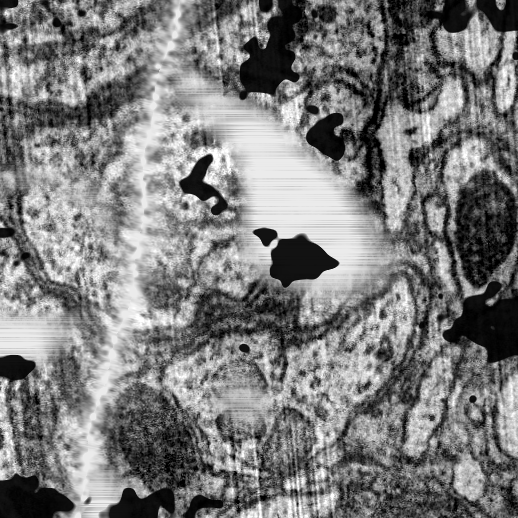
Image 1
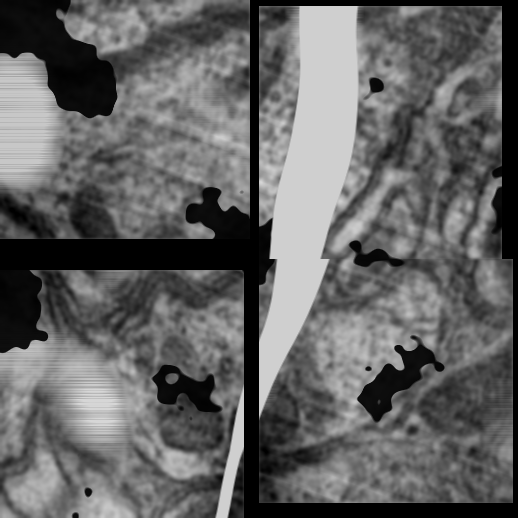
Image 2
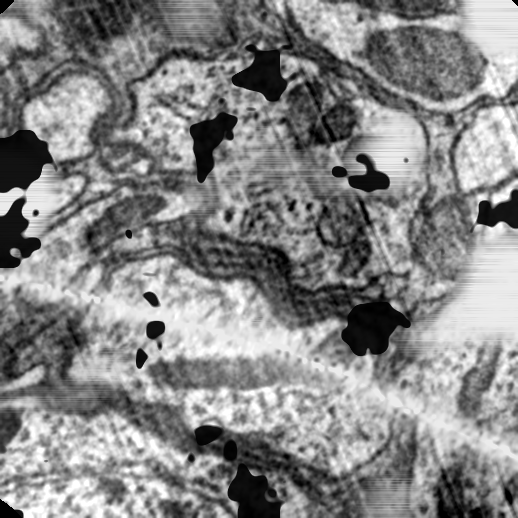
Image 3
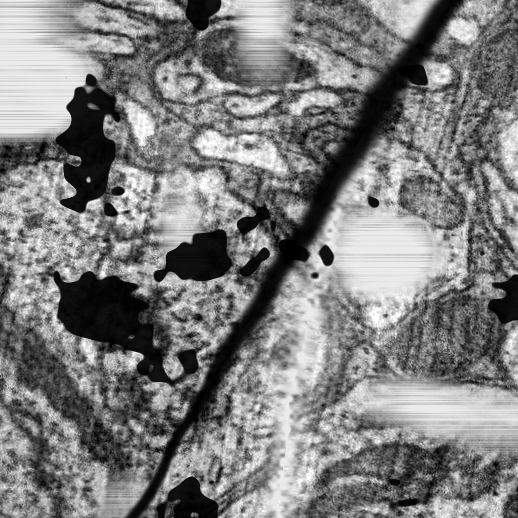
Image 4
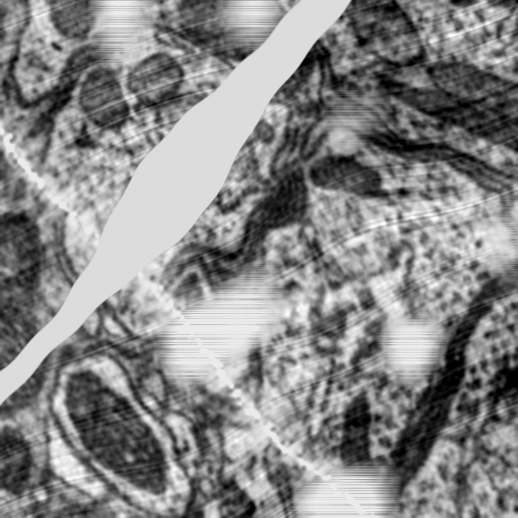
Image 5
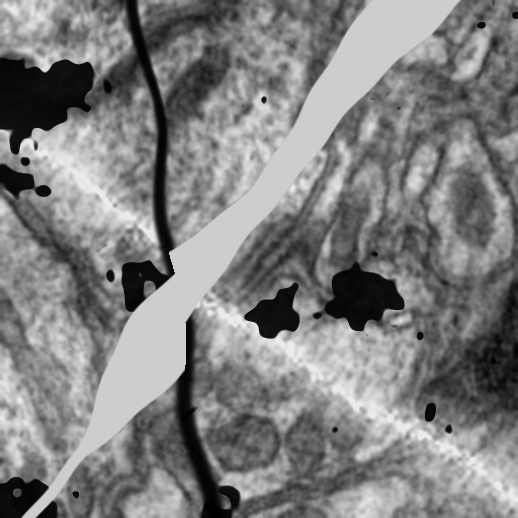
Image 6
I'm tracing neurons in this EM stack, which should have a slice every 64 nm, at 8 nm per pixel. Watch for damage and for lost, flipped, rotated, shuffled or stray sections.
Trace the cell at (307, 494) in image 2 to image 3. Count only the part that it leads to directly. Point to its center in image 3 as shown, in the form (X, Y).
(445, 62)

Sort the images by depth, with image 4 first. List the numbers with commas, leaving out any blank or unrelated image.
4, 1, 5, 2, 6, 3

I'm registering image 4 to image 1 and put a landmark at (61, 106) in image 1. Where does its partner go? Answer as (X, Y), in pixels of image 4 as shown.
(116, 479)

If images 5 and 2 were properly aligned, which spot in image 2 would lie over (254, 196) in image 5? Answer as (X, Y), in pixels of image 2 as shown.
(189, 328)

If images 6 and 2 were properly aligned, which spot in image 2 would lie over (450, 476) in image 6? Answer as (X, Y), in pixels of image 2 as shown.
(414, 466)

